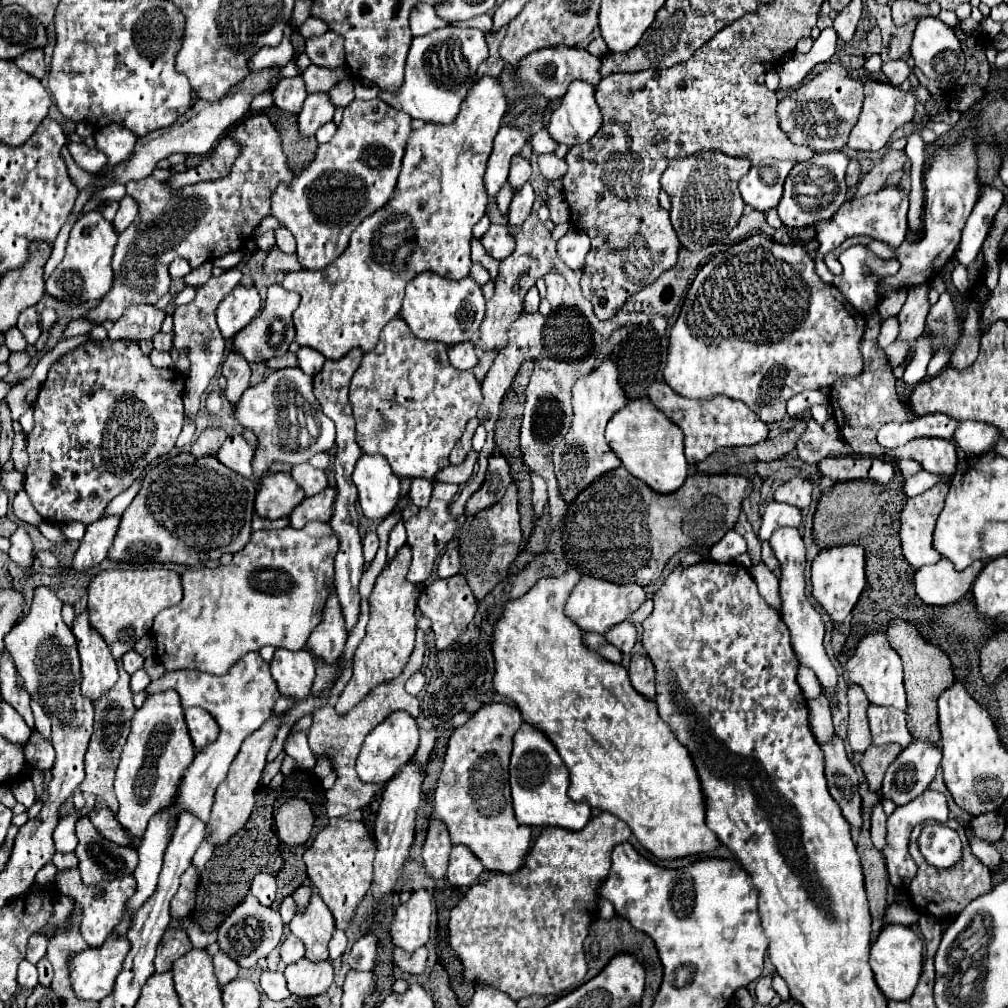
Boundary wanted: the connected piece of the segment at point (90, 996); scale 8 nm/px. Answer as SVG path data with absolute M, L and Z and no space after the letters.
M108 937L108 941L104 941L102 947L70 953L70 957L68 957L70 983L72 983L76 997L80 1001L100 1003L112 991L114 979L122 969L122 963L124 963L124 957L128 955L128 949L130 949L130 943L128 943L126 937Z

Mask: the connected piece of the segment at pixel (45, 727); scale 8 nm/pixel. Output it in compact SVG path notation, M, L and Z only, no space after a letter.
M32 699L30 705L32 705L32 713L34 713L34 721L36 721L38 729L44 731L44 737L50 737L50 719L48 719L48 715L44 713L44 709L40 707L40 703L36 699Z

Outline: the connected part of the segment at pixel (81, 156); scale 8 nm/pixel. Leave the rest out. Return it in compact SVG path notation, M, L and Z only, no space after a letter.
M70 143L68 149L70 149L70 155L76 161L76 165L80 165L82 169L88 169L88 173L98 173L106 163L104 153L100 153L96 149L88 149L84 143Z

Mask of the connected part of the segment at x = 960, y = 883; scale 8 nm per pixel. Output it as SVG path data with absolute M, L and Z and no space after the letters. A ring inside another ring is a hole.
M950 819L946 823L946 827L952 827L958 831L960 839L962 839L962 857L956 865L952 865L950 869L936 869L932 865L918 865L918 875L916 875L916 887L912 889L910 885L910 897L912 897L912 905L926 915L934 915L934 917L944 917L950 913L960 913L970 901L974 901L976 897L988 893L992 889L992 881L990 881L990 871L986 865L980 863L980 859L972 853L970 843L966 839L966 831L964 825L956 823L954 819Z

